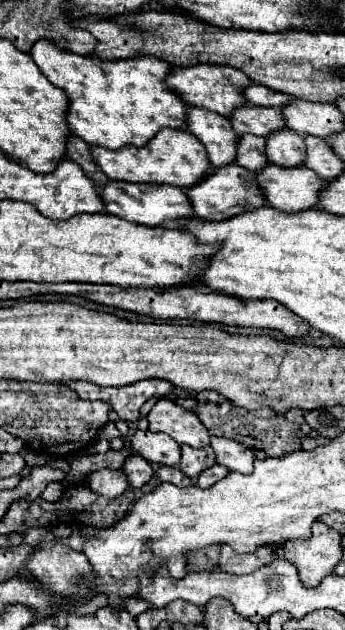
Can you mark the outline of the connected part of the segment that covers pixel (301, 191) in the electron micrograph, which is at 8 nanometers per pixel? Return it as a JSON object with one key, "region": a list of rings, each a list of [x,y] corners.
{"region":[[[268,165],[258,173],[258,183],[266,193],[268,205],[286,213],[300,213],[308,209],[320,209],[320,193],[324,191],[324,179],[316,177],[312,169],[284,169]]]}

